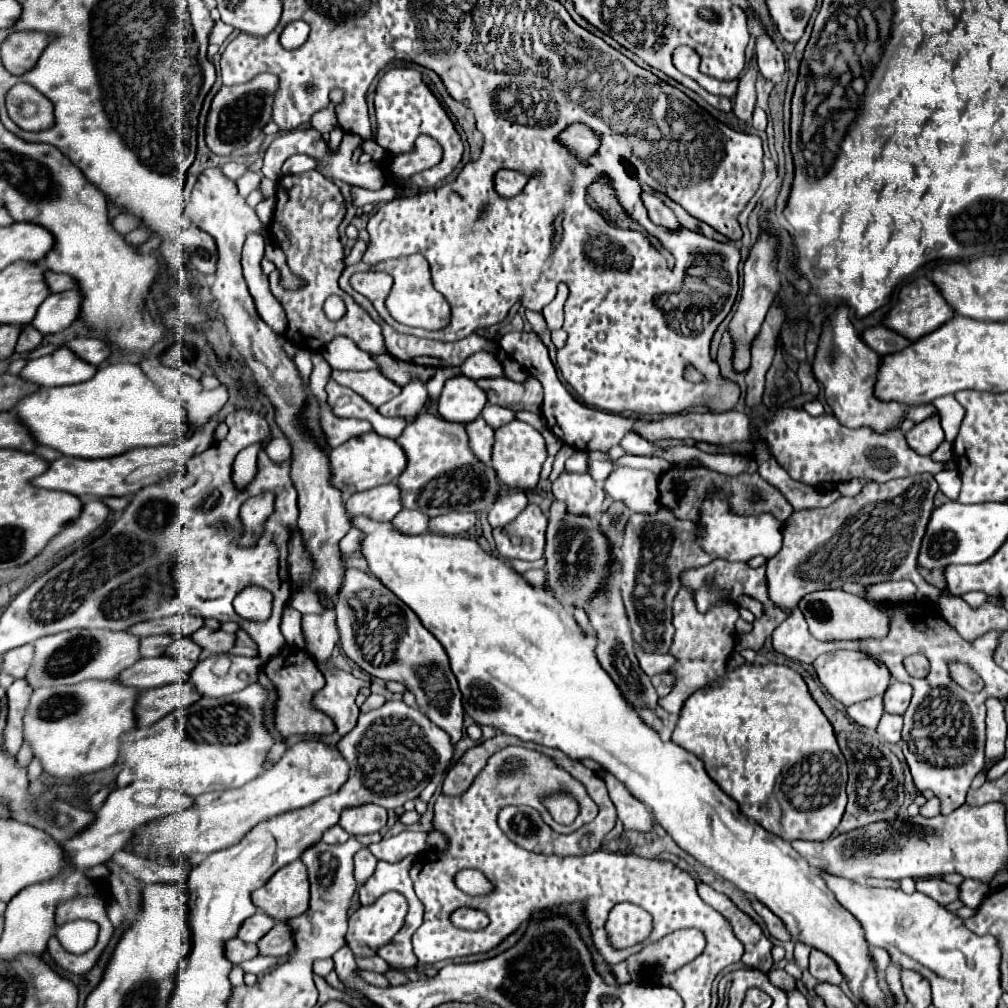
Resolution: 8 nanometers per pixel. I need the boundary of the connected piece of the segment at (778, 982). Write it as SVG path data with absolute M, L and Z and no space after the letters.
M779 969L772 970L768 975L773 985L785 991L796 987L796 979L792 976L779 976Z

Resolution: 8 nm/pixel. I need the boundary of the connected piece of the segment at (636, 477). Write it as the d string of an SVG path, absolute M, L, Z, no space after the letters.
M626 467L626 473L612 473L604 481L604 491L612 499L626 501L632 513L658 513L658 477L651 471Z

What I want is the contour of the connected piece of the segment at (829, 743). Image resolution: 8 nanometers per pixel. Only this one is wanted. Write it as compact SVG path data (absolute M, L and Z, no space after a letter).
M744 663L738 669L726 673L716 683L708 685L708 689L698 689L686 699L686 705L680 711L680 719L672 733L672 741L696 753L696 757L704 761L706 771L718 783L718 787L740 805L740 811L773 835L790 842L798 839L826 841L842 819L846 807L844 789L848 779L844 755L836 743L836 735L830 721L810 697L800 673L790 667L776 663Z

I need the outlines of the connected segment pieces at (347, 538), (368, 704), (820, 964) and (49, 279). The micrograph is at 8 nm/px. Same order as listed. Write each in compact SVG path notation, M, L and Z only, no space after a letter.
M350 529L346 535L344 535L344 539L340 541L340 551L344 553L344 555L352 555L352 553L356 553L356 551L360 551L360 545L362 545L362 531L360 529Z
M370 695L366 701L364 701L364 705L360 707L360 711L362 713L368 713L368 711L374 711L374 709L378 709L378 707L382 707L386 703L386 699L382 697L382 695Z
M812 949L812 953L810 953L810 969L808 971L822 983L840 985L844 981L842 973L834 965L834 961L826 953L822 953L818 949Z
M50 269L44 271L44 277L46 277L46 283L48 283L48 287L50 287L52 293L62 293L62 291L68 291L68 289L74 289L76 287L76 281L72 277L54 273Z

